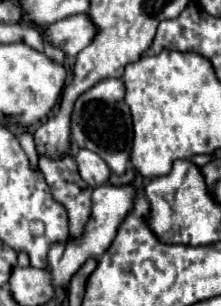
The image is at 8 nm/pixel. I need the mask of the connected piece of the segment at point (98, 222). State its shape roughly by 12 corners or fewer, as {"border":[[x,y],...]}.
{"border":[[134,185],[94,189],[84,233],[48,251],[54,287],[100,257],[132,207]]}

